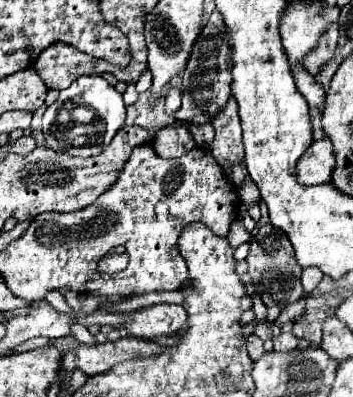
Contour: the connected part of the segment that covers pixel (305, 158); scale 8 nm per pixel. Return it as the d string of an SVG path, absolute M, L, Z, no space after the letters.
M328 139L312 141L296 165L296 177L302 185L328 183L334 169L332 143Z

